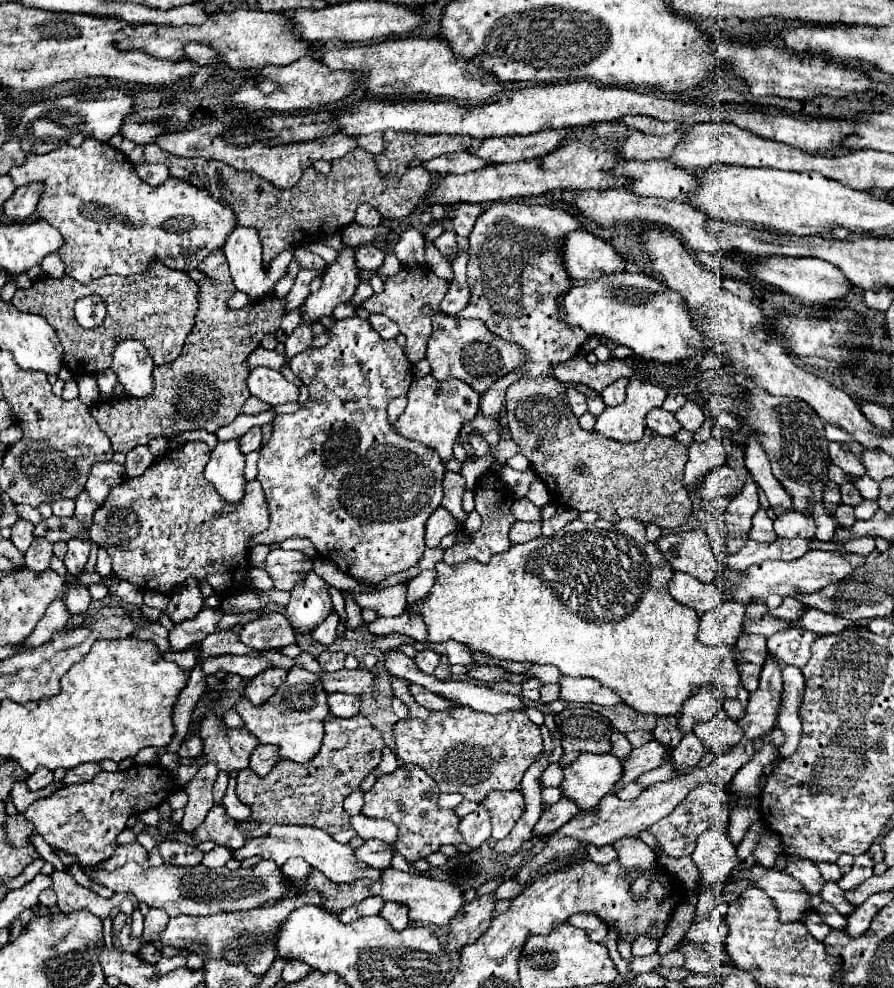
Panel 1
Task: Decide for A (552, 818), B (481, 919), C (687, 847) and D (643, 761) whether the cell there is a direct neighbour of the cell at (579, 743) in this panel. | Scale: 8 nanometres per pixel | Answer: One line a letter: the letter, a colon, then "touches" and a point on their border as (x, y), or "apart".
A: apart
B: apart
C: apart
D: apart

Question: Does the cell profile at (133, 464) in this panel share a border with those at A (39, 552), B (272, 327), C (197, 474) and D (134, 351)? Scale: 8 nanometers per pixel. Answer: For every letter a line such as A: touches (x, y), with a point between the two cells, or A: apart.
A: apart
B: touches (135, 447)
C: touches (143, 472)
D: apart

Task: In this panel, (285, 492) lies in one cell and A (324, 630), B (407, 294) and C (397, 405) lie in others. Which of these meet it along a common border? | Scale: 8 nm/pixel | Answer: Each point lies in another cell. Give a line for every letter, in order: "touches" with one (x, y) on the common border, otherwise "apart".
A: apart
B: touches (407, 357)
C: touches (387, 406)

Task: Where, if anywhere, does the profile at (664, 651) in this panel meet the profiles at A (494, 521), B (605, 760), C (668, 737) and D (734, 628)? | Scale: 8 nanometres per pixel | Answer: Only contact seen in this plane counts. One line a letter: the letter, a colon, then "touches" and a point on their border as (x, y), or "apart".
A: touches (477, 560)
B: apart
C: touches (668, 715)
D: touches (696, 631)

